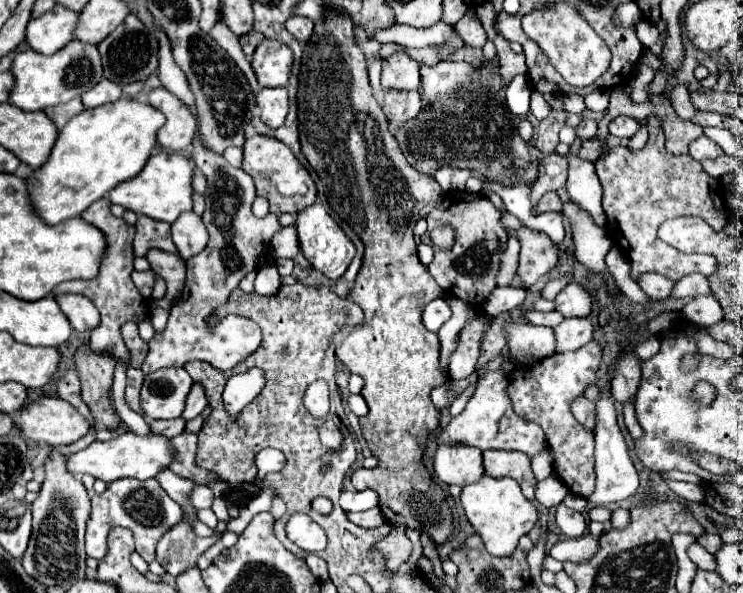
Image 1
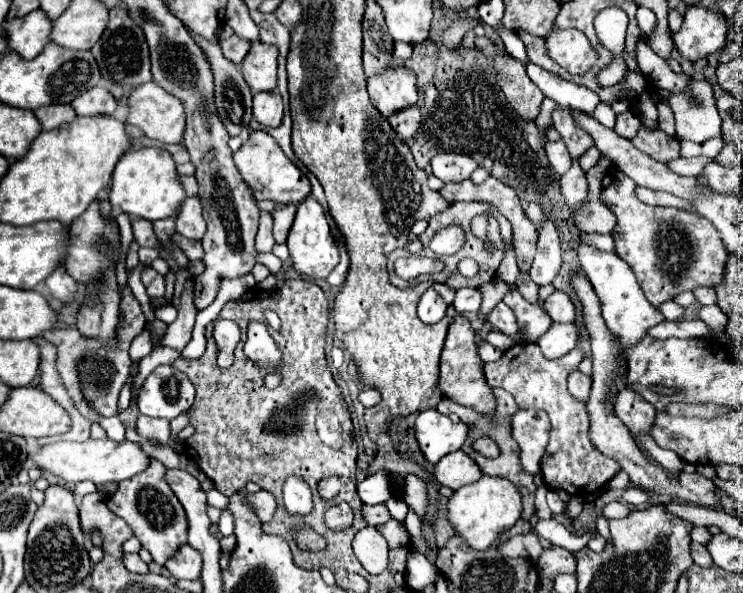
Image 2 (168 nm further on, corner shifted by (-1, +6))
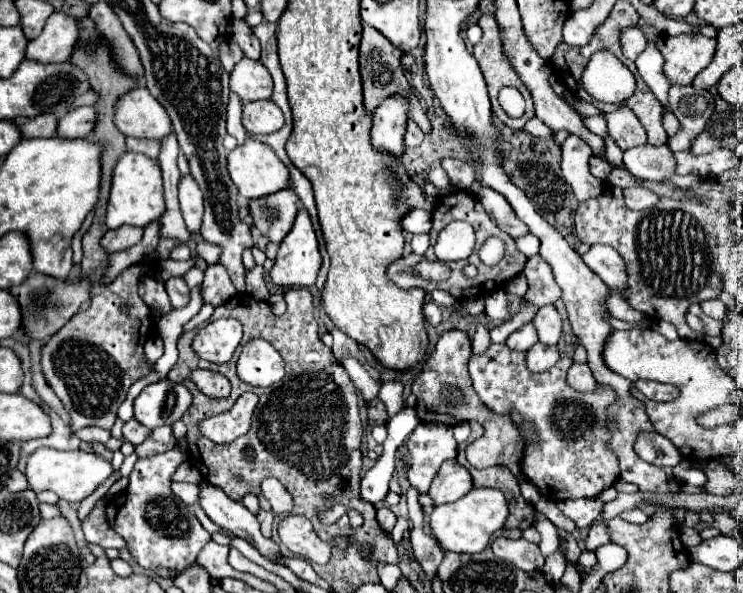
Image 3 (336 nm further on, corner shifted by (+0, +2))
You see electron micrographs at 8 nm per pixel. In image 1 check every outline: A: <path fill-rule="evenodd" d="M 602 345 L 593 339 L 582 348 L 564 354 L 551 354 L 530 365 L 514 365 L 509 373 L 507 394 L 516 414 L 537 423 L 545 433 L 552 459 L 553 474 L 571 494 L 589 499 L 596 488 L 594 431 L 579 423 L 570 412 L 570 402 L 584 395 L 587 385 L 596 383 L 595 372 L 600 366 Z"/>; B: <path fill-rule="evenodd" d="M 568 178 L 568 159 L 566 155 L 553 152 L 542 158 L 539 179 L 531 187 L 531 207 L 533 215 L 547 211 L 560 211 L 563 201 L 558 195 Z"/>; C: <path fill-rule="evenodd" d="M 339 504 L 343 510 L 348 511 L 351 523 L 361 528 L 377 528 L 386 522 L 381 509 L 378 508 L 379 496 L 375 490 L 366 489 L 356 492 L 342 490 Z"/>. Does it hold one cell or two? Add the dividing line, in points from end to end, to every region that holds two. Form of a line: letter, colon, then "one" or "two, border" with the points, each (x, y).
A: one
B: two, border (557, 191), (547, 191), (540, 198), (537, 205), (539, 212)
C: two, border (377, 507), (373, 506), (369, 509), (348, 513)

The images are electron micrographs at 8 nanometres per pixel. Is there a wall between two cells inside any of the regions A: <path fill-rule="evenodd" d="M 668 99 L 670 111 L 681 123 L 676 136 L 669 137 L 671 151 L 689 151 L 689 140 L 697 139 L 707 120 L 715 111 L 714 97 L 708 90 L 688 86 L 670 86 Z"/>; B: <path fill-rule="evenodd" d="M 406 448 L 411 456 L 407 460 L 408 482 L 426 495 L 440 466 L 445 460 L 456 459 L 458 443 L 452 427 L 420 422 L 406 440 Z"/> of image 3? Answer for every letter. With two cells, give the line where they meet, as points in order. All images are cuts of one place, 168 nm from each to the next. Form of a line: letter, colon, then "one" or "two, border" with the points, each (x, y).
A: one
B: one

